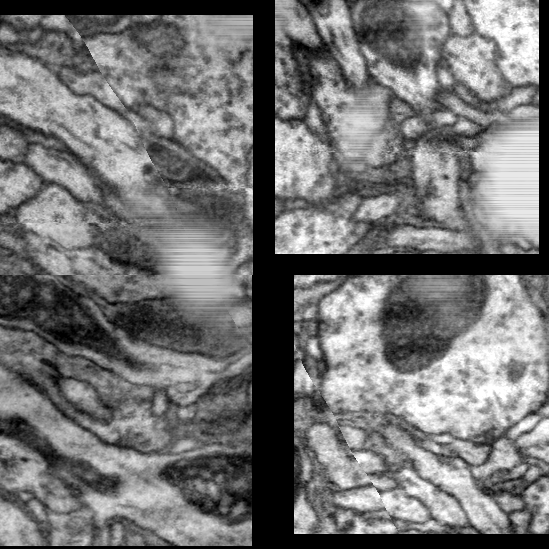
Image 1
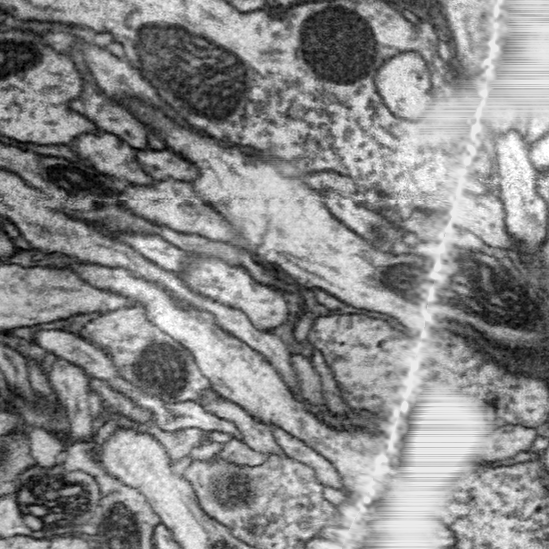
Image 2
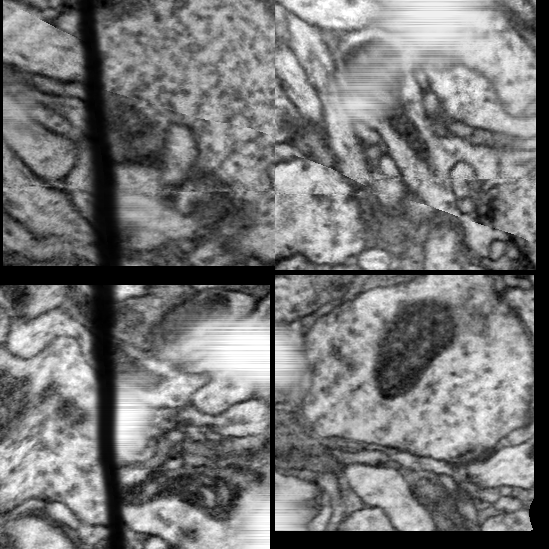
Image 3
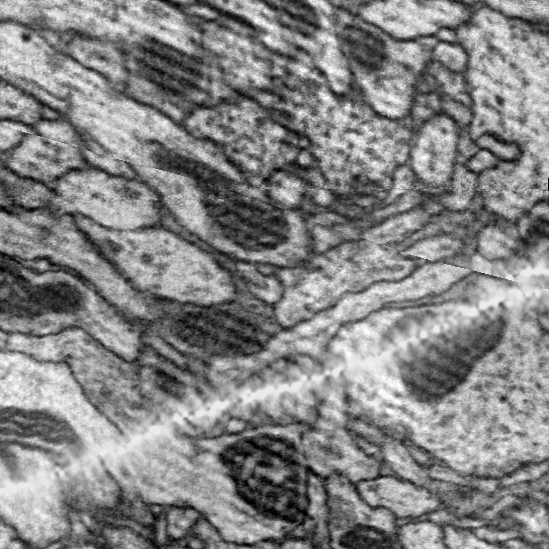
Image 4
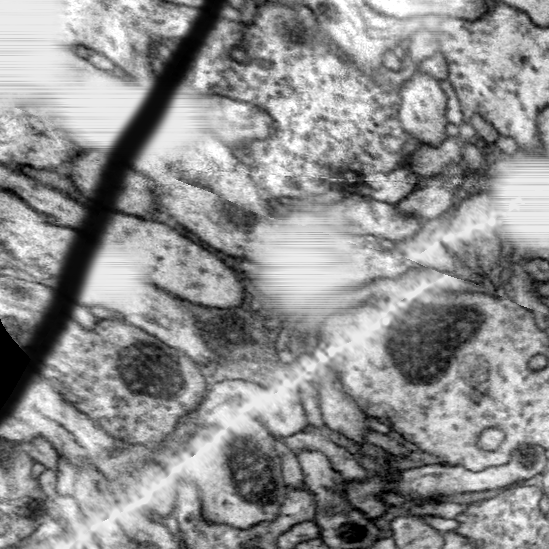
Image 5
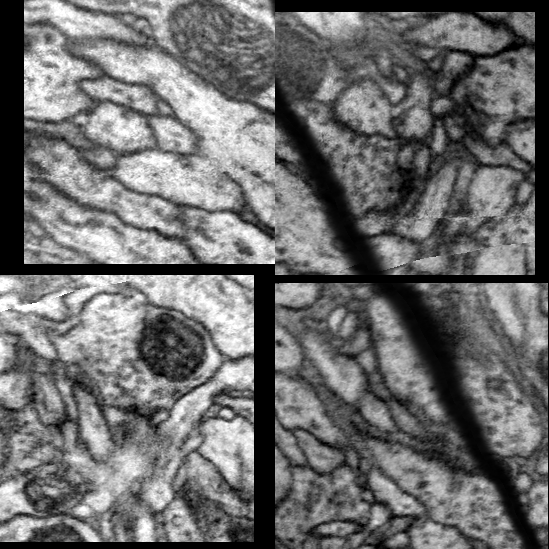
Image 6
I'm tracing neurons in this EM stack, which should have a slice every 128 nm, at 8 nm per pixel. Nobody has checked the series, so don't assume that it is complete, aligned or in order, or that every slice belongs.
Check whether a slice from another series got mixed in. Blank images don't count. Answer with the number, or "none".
none

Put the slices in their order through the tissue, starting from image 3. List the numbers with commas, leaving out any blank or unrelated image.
3, 1, 4, 5, 6, 2

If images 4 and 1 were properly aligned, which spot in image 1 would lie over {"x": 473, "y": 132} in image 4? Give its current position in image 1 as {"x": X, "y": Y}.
{"x": 481, "y": 95}

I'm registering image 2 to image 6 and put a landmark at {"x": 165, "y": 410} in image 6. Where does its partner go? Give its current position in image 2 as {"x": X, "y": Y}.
{"x": 153, "y": 437}

